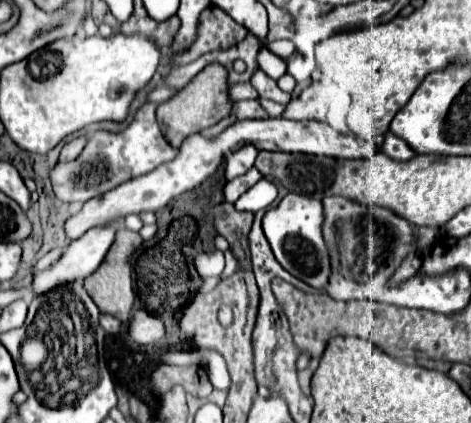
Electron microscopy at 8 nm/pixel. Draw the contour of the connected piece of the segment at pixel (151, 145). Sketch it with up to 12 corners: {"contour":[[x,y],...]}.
{"contour":[[155,103],[125,129],[95,131],[49,173],[57,199],[85,203],[173,161]]}

